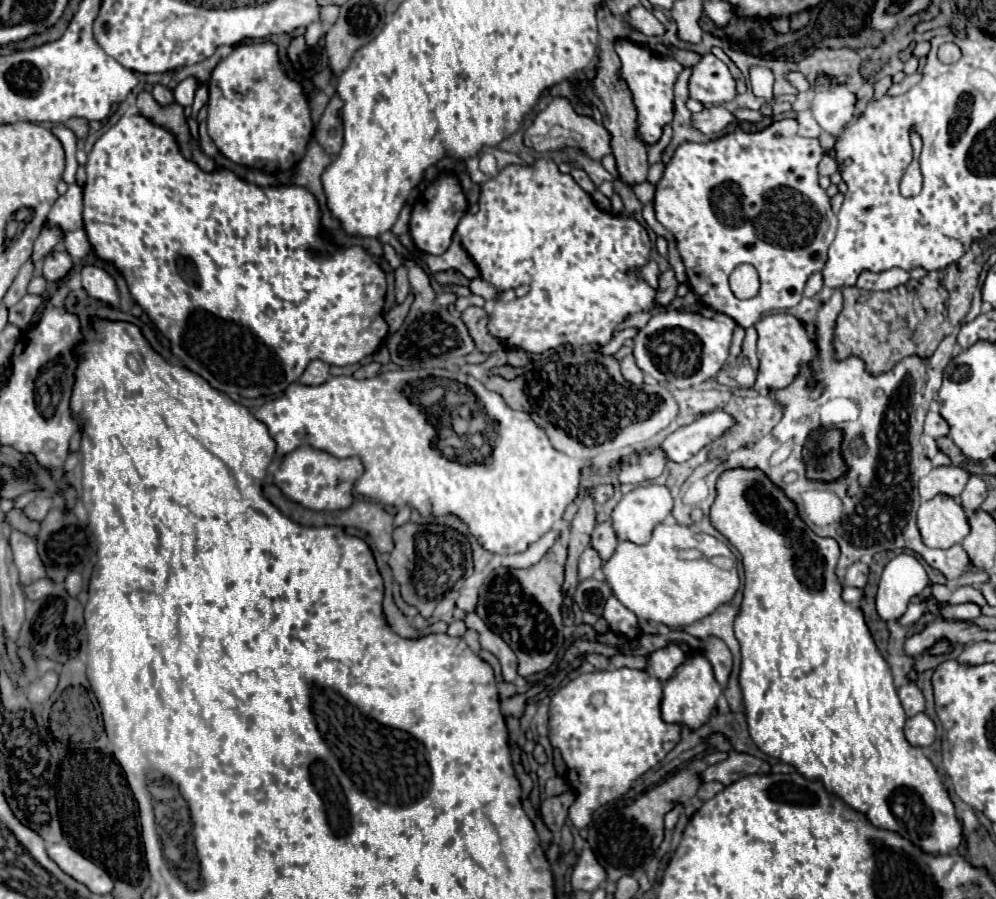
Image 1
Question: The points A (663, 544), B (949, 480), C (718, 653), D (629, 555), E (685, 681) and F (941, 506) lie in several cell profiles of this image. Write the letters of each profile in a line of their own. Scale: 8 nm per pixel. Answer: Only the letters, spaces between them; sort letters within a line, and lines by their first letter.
A D
B
C
E
F

